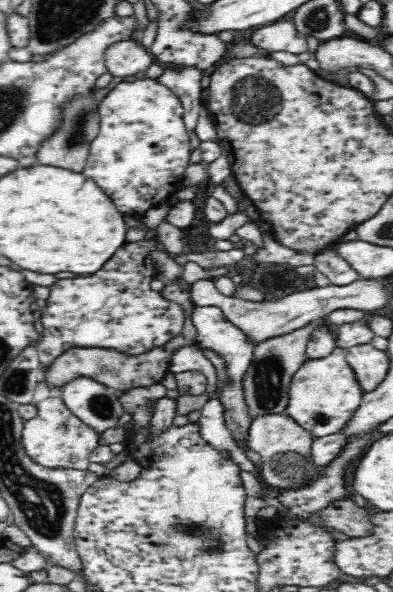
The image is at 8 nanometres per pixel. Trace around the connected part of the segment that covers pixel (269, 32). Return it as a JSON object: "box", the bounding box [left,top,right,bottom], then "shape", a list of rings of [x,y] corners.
{"box":[250,17,310,55],"shape":[[[289,17],[273,24],[261,26],[250,33],[251,42],[272,53],[274,51],[287,51],[298,55],[308,50],[310,42],[304,38],[290,21]]]}

